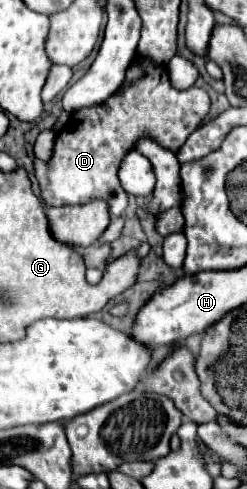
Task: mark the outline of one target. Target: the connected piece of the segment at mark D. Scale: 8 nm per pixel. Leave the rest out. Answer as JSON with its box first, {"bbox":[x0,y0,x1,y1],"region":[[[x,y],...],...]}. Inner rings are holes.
{"bbox":[33,61,209,217],"region":[[[133,61],[121,89],[123,91],[117,91],[105,103],[73,113],[57,133],[53,157],[47,163],[33,163],[45,205],[83,205],[103,199],[109,203],[109,215],[119,217],[127,207],[127,195],[117,181],[117,165],[121,163],[121,157],[125,157],[125,153],[135,147],[135,141],[145,135],[175,153],[209,113],[207,91],[197,87],[185,91],[175,89],[169,81],[167,67],[163,65],[141,69],[141,65]]]}

